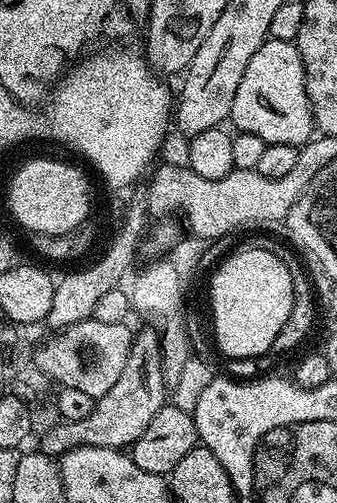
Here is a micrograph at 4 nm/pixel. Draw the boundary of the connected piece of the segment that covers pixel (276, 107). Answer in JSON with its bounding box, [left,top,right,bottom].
[230,39,314,147]

